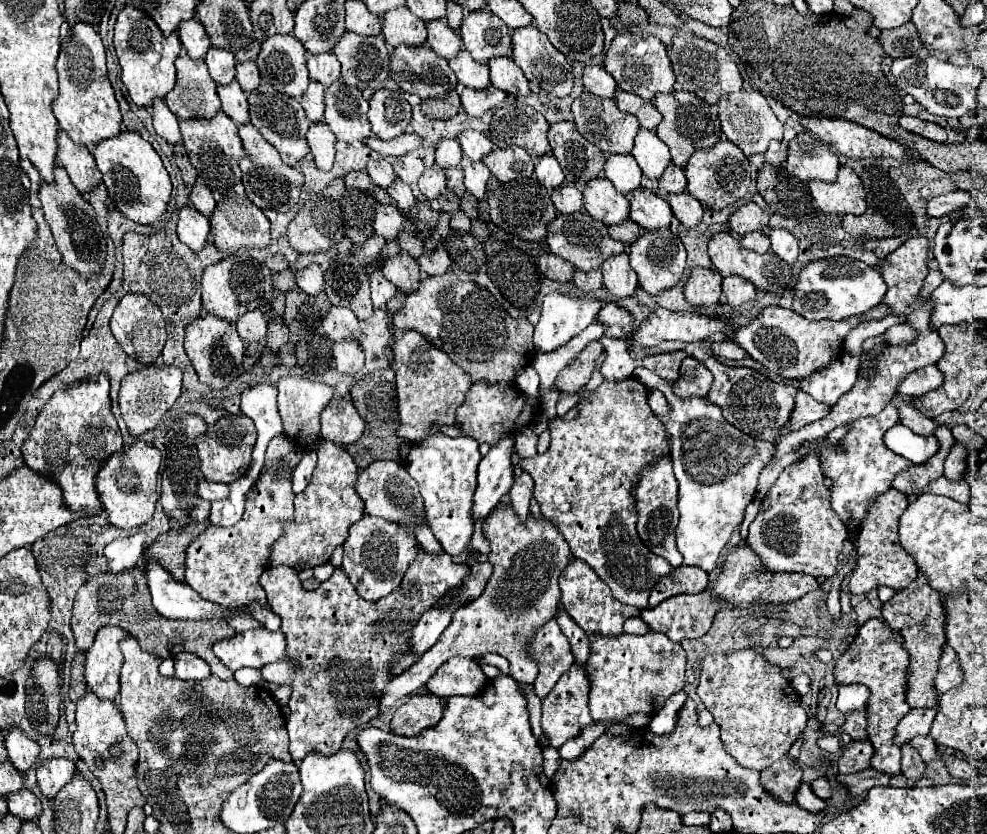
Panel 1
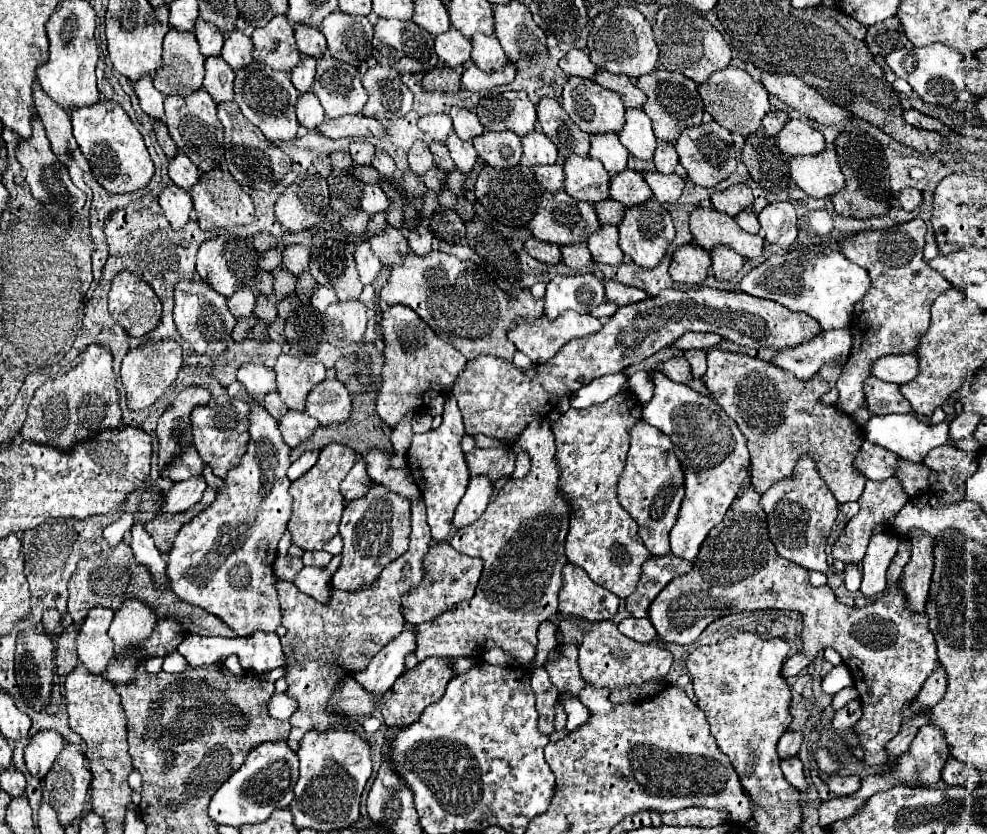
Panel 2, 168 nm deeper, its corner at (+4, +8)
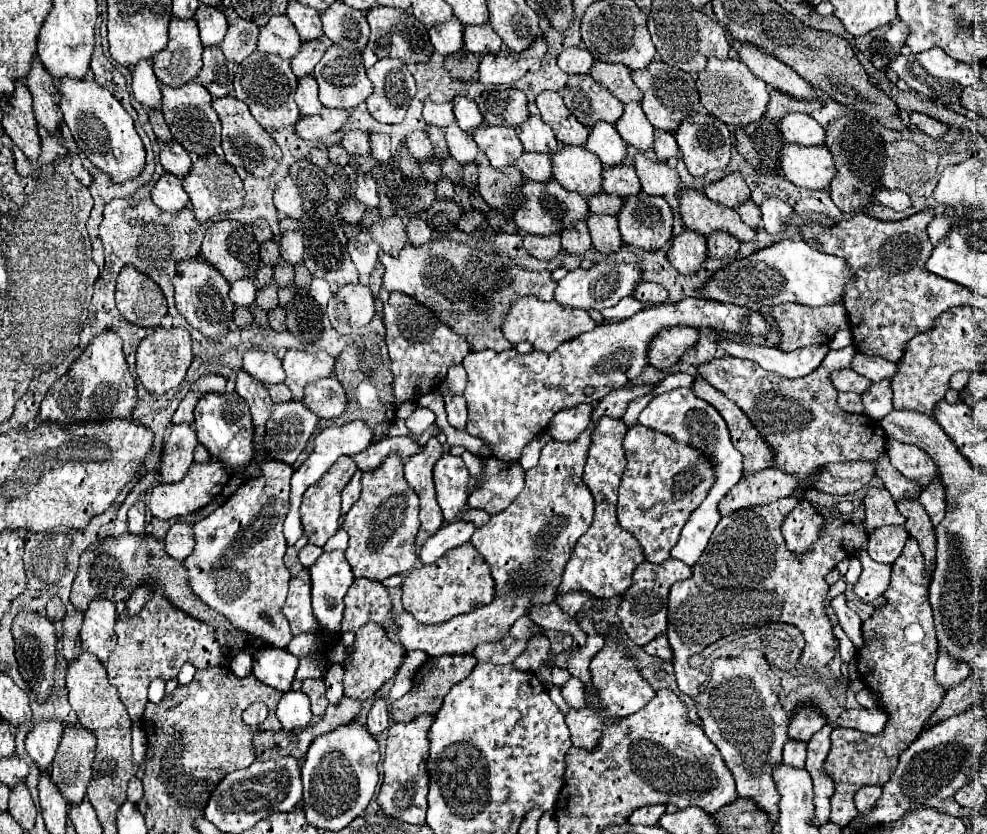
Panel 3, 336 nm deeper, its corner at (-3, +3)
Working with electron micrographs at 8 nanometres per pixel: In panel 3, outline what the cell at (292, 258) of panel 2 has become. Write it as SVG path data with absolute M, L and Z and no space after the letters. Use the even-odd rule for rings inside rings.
M294 230L294 232L286 232L280 240L280 254L282 258L296 266L296 264L302 264L302 258L304 258L304 238L302 238L302 232L300 230Z

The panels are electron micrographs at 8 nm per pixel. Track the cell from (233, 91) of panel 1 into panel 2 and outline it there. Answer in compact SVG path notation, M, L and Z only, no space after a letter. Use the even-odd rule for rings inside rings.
M207 57L205 59L205 79L203 87L213 97L215 103L233 101L233 79L235 73L221 57Z

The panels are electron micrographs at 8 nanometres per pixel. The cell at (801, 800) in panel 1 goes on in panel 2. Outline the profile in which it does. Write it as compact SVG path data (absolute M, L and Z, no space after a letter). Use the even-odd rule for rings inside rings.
M795 755L795 757L787 757L787 759L781 759L781 771L785 775L785 779L797 787L799 791L805 791L807 789L807 781L805 781L805 775L803 775L803 765L801 765L801 759Z

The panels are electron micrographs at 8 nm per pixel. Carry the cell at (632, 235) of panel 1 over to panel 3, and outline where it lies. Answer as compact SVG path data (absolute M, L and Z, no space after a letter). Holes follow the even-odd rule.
M598 194L592 198L586 198L590 212L592 214L608 214L608 216L618 216L620 214L620 206L622 206L622 198L616 198L614 194Z

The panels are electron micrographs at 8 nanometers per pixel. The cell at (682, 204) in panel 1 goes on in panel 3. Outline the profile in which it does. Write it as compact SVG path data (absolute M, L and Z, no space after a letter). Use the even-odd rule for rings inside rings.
M638 154L634 168L640 174L642 190L648 196L676 196L680 192L680 176L674 166L654 162L646 154Z

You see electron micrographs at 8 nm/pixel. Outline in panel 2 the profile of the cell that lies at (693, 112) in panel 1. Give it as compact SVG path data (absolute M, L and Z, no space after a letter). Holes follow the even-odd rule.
M655 69L653 73L647 73L645 77L637 79L635 85L647 95L643 111L651 119L653 133L657 139L673 143L677 139L677 135L681 133L681 129L703 123L703 101L697 93L697 83L691 81L689 77L685 77L677 71Z

